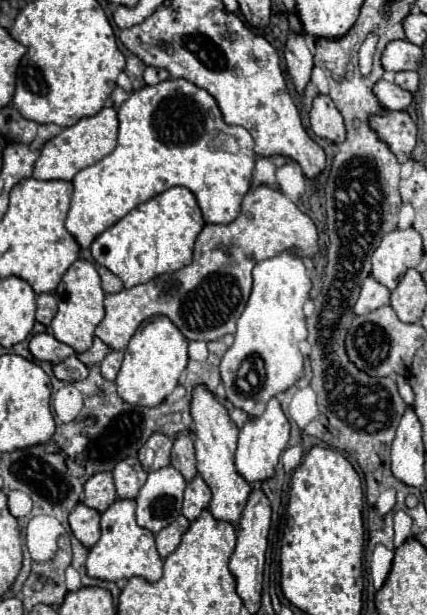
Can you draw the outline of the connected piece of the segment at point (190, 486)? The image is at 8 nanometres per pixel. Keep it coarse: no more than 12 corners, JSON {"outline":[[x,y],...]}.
{"outline":[[200,476],[186,484],[184,516],[194,522],[208,508],[210,488]]}

